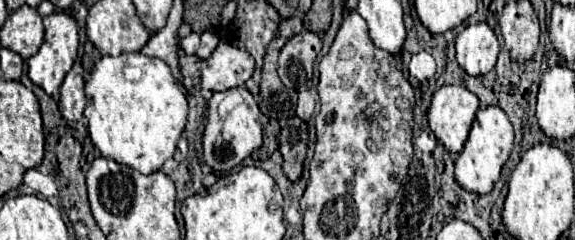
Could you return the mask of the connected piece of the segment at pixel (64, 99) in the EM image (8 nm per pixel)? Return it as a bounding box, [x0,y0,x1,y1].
[59,61,85,121]

